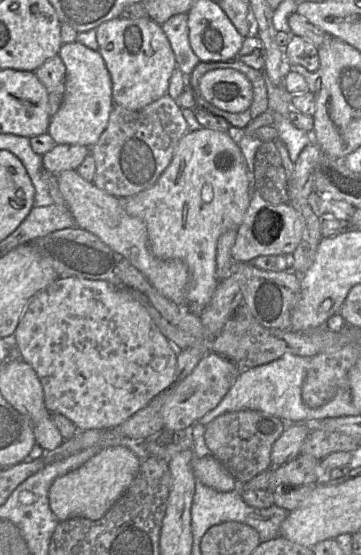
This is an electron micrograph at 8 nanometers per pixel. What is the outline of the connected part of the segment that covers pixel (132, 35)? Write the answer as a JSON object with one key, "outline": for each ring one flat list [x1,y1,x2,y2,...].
{"outline":[[115,18,96,29,98,52,112,80,113,103,128,110,140,110,164,96,176,68,175,55,161,25,150,18]]}

